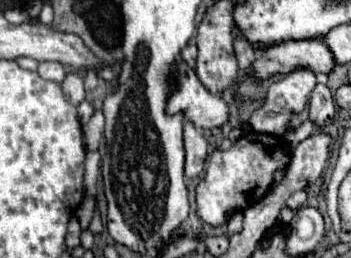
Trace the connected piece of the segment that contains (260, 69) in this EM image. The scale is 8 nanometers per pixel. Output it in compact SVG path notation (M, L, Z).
M320 39L312 41L284 41L284 45L272 45L272 49L260 49L252 61L252 77L262 81L276 73L292 73L296 69L308 69L312 73L330 73L334 59L328 47Z

